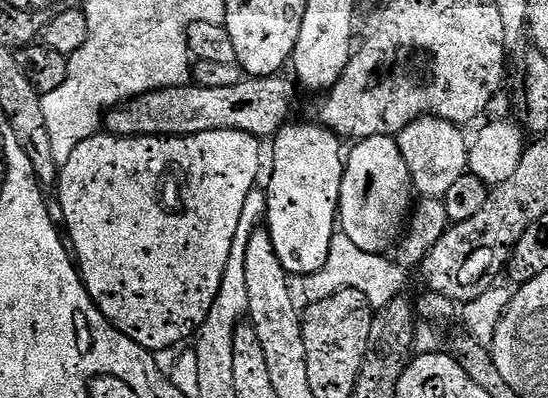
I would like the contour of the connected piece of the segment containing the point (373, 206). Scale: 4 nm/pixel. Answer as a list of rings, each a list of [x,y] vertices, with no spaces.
[[[372,136],[355,141],[354,146],[349,147],[344,158],[342,171],[342,183],[340,184],[340,200],[338,201],[338,220],[341,233],[346,234],[348,239],[363,252],[385,255],[397,243],[404,227],[408,222],[408,215],[412,210],[412,183],[408,164],[404,164],[404,156],[398,147],[397,137]]]

